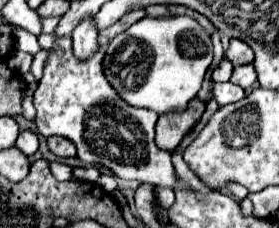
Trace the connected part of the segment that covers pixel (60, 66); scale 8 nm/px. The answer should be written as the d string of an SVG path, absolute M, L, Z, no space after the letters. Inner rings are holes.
M41 33L37 39L41 49L51 51L45 73L33 95L37 109L37 131L43 137L61 135L71 139L81 161L109 167L121 179L135 179L139 183L179 189L183 181L179 181L175 173L171 153L161 151L153 141L159 115L155 111L135 109L119 99L103 75L101 61L105 47L101 47L91 59L79 61L73 57L71 43L67 39L55 39L55 35L47 33Z

